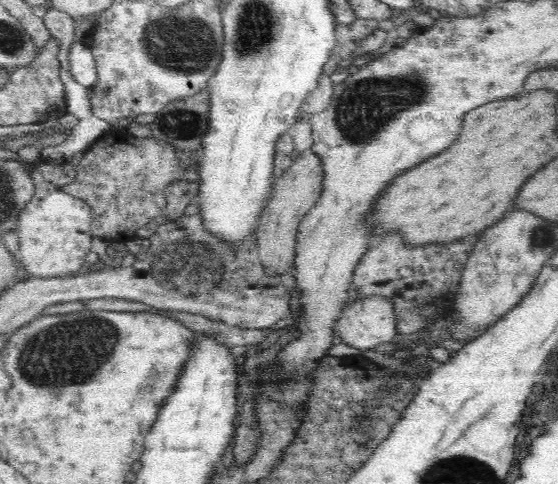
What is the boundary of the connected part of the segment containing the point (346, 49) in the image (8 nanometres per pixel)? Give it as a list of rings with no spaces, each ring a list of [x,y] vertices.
[[[358,18],[353,25],[337,23],[335,48],[331,52],[331,58],[325,64],[323,72],[327,74],[335,72],[337,64],[341,60],[349,60],[355,54],[355,50],[359,48],[359,44],[377,28],[378,22],[372,19]]]

